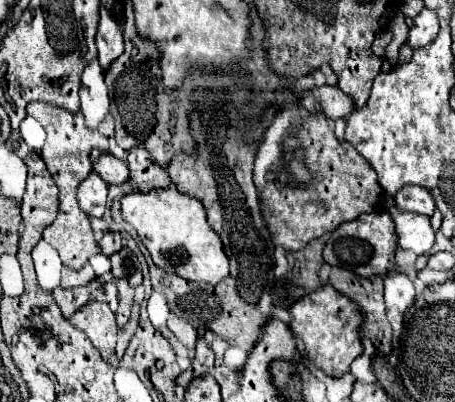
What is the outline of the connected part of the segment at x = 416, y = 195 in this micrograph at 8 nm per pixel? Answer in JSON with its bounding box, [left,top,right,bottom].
[395,186,435,216]

